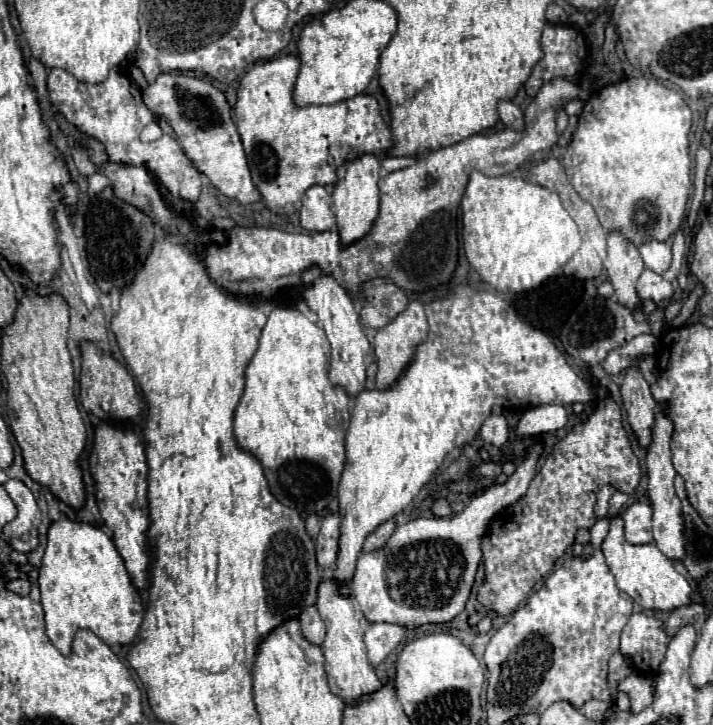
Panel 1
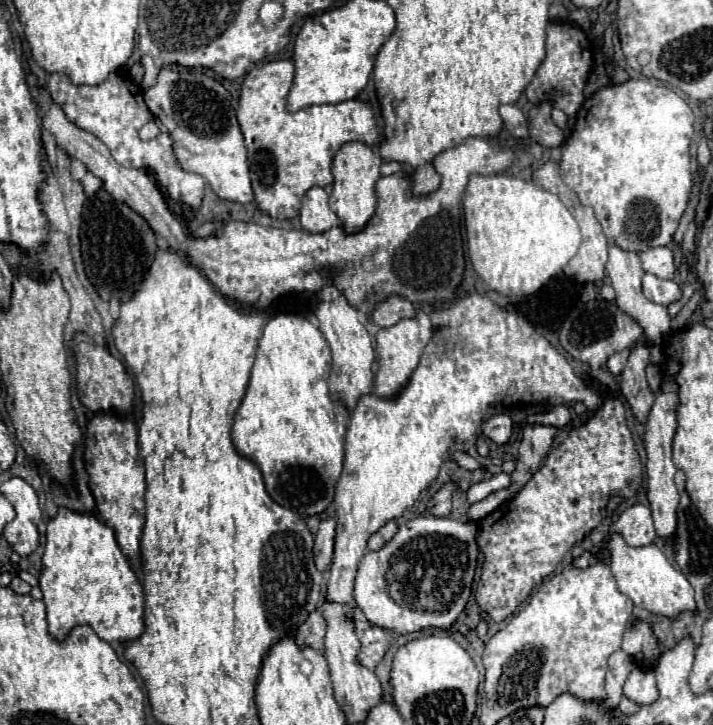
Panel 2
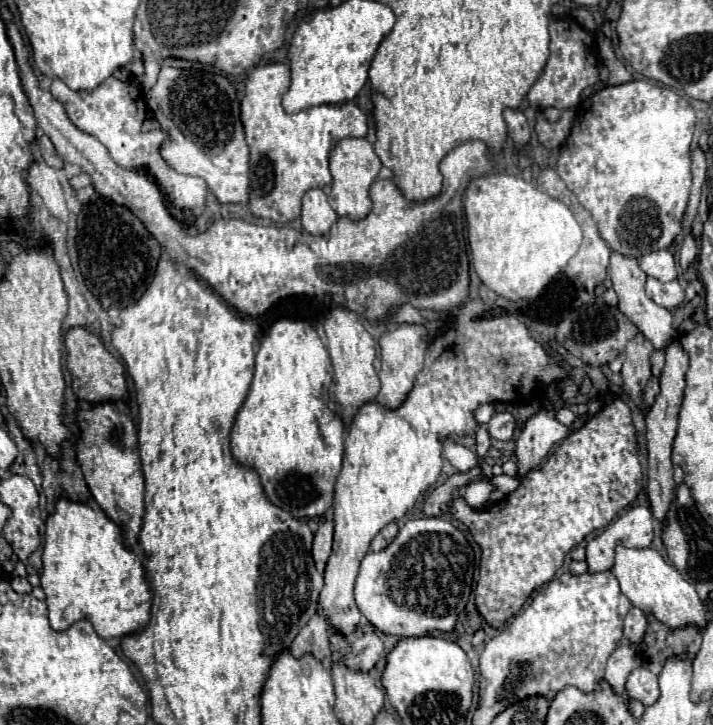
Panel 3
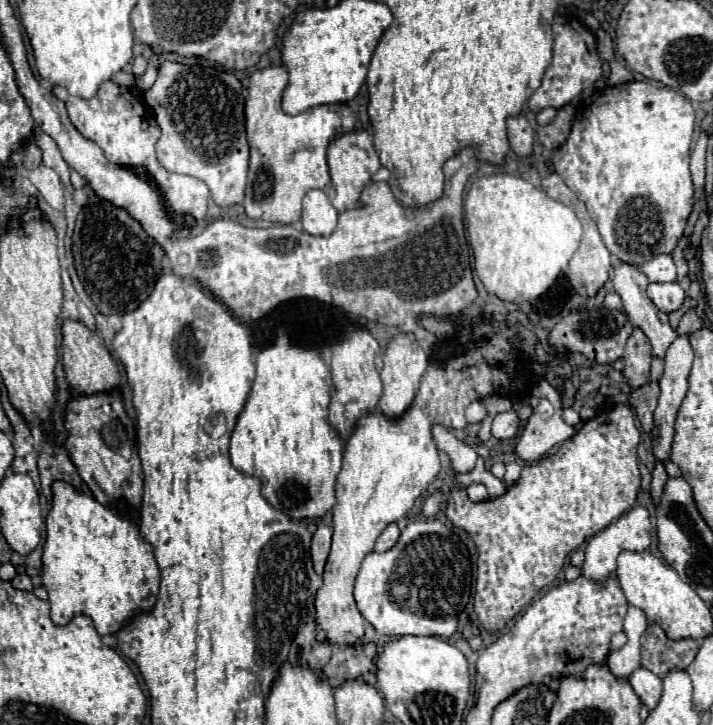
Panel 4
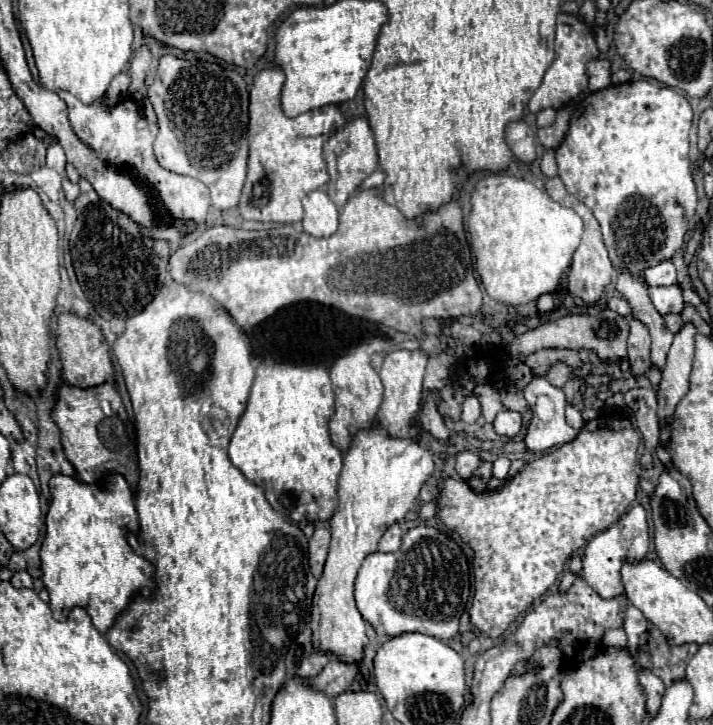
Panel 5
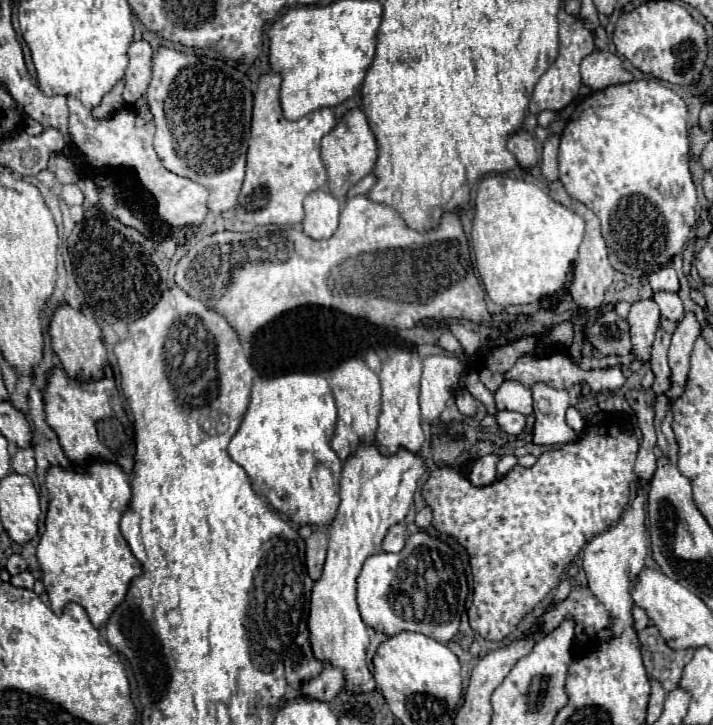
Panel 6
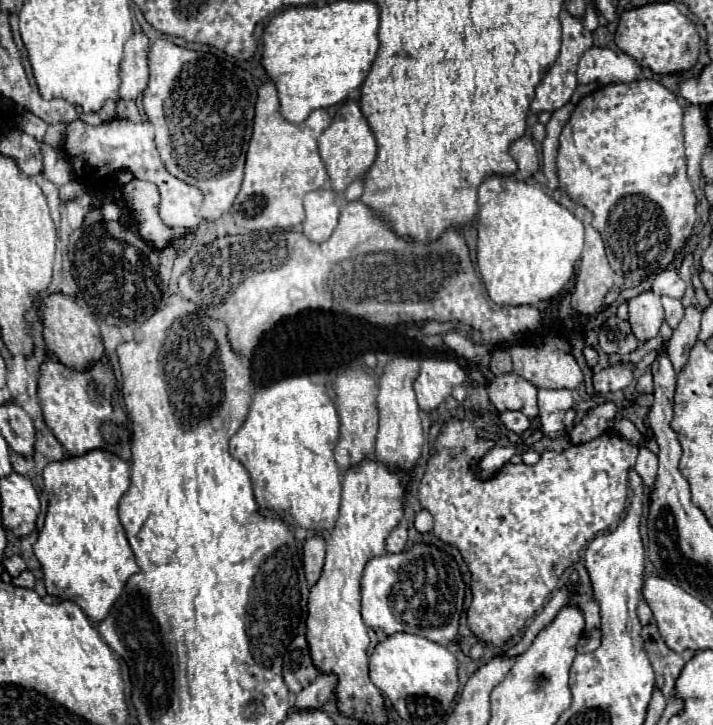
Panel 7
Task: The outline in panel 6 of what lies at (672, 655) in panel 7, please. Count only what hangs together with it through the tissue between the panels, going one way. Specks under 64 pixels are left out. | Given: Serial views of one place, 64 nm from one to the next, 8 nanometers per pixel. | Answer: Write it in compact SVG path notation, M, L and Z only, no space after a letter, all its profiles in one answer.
M648 626L638 634L642 646L642 662L652 678L658 678L666 692L674 690L682 678L684 666L690 662L694 648L672 650L660 636L656 626Z

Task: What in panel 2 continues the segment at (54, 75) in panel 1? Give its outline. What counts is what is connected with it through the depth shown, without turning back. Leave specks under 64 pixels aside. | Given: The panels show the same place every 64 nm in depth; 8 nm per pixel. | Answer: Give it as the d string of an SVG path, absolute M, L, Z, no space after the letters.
M112 72L102 84L96 86L76 86L66 74L50 74L48 78L48 92L52 96L52 102L58 104L66 118L74 122L78 128L98 136L110 150L112 158L122 164L122 166L132 166L132 168L144 168L146 164L146 152L144 144L138 138L138 130L152 120L152 114L148 106L144 104L142 98L142 88L136 86L134 82L126 80L124 76Z

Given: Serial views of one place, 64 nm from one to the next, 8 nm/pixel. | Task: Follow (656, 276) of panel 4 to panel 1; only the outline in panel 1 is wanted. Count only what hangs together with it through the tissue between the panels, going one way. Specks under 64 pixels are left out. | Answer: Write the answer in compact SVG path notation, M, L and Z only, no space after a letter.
M650 240L650 242L644 242L638 250L640 250L640 256L644 260L644 266L654 270L656 274L662 274L670 266L670 260L672 260L670 242Z

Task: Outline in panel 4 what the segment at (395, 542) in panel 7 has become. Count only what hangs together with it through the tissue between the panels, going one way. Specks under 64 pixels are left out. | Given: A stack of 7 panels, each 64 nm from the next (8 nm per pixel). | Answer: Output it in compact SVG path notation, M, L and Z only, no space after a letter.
M390 524L390 526L386 526L386 530L384 530L384 532L378 536L378 540L376 540L374 552L390 550L390 546L394 546L394 542L398 540L398 534L400 534L400 530L398 530L398 526L396 526L396 524Z

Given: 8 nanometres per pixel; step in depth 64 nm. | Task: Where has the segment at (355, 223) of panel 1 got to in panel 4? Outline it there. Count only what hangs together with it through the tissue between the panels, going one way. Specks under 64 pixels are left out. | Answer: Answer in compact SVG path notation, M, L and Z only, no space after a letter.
M360 130L360 132L344 134L344 136L336 138L328 146L328 166L330 166L330 176L332 176L328 198L330 198L332 206L338 212L362 208L360 194L362 194L364 186L372 180L372 174L376 174L380 170L380 166L382 166L376 150L372 146L372 140L370 140L368 132L366 130Z

